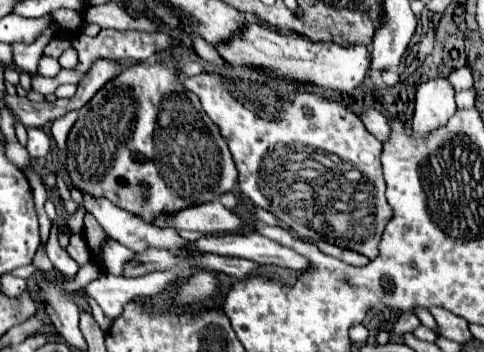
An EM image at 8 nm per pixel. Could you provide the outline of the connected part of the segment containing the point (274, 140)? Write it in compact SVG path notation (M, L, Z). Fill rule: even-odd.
M196 75L184 79L182 85L186 91L196 93L204 113L216 123L220 135L226 139L238 169L238 187L244 197L270 211L282 225L302 239L312 239L314 243L328 241L338 247L348 247L368 259L378 255L378 243L386 223L392 219L392 207L384 197L386 183L380 165L382 143L364 127L358 115L346 111L336 101L308 91L296 91L290 95L290 101L284 101L280 119L270 121L266 115L260 115L258 111L252 111L252 107L244 105L244 101L232 93L230 83L218 75ZM304 107L312 111L308 117L304 115Z

